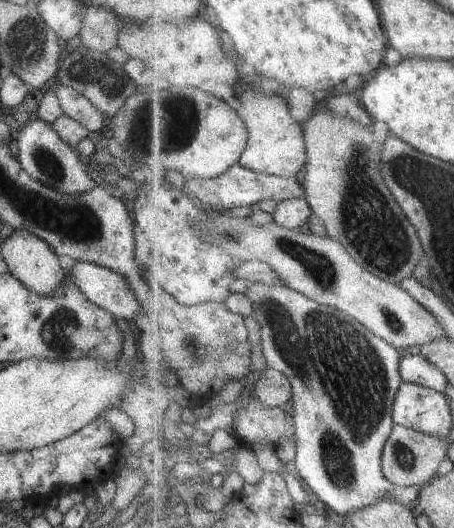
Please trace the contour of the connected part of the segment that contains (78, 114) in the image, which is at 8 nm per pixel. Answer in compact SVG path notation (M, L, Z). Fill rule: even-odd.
M54 85L54 90L62 112L71 120L78 122L89 132L100 130L104 115L87 98L63 85Z

